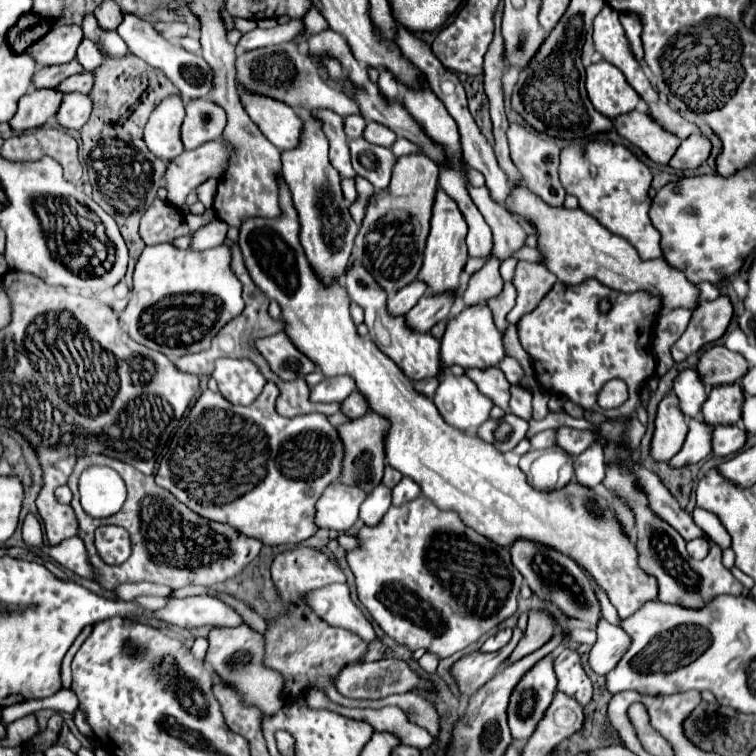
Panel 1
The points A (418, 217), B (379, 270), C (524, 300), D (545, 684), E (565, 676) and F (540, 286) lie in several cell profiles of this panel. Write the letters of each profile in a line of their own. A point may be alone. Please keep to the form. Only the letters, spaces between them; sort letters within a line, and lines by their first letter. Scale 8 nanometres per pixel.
A B
C F
D
E

